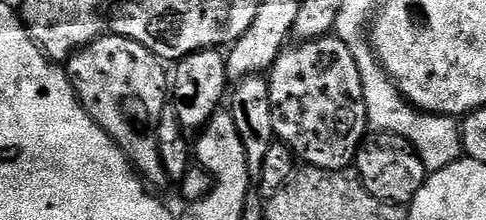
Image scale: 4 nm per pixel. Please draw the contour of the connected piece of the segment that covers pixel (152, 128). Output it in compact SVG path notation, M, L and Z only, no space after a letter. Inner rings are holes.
M105 32L78 52L74 52L66 63L66 69L80 101L80 107L114 139L120 151L128 157L128 162L135 168L136 173L149 187L167 187L169 181L166 168L162 168L162 156L158 156L156 135L158 124L162 120L162 112L170 98L170 74L162 59L126 36Z

